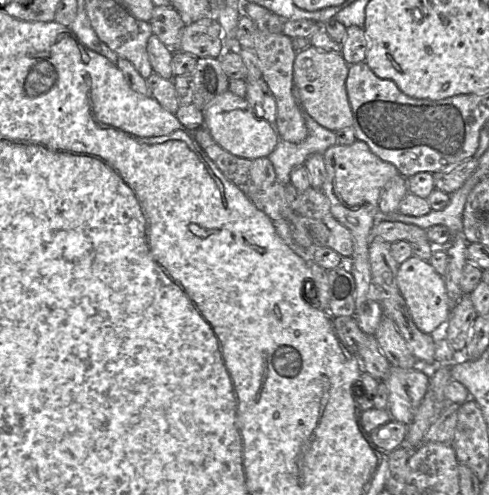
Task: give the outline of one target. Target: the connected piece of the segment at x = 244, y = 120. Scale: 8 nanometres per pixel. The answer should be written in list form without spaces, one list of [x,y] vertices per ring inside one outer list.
[[[229,90],[216,96],[202,112],[205,128],[212,138],[232,155],[246,159],[268,157],[280,139],[274,125],[258,118],[250,109],[246,98]]]

